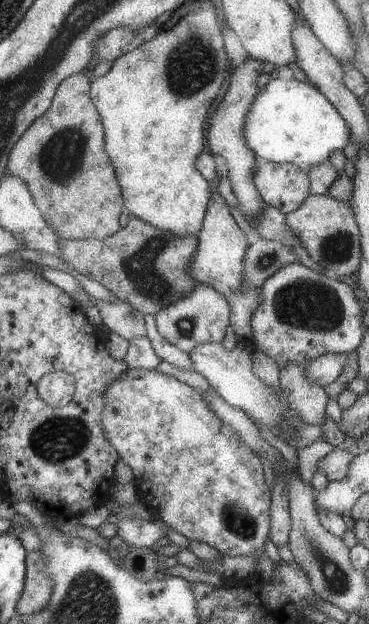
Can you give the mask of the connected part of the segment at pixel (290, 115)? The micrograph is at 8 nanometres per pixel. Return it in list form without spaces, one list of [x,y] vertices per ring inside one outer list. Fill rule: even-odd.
[[[294,78],[289,81],[270,79],[259,94],[255,103],[251,105],[250,112],[247,113],[243,129],[243,137],[247,139],[247,145],[255,153],[256,159],[260,158],[271,163],[291,163],[301,170],[309,171],[313,165],[323,165],[323,161],[329,161],[335,151],[343,151],[350,142],[350,129],[345,119],[321,90],[307,81],[301,83]]]

